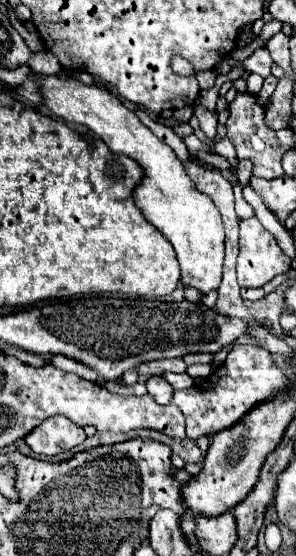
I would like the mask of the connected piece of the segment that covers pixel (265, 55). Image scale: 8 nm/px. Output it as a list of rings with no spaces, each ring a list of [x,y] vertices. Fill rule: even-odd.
[[[259,48],[259,50],[255,50],[245,62],[235,64],[233,60],[229,60],[229,64],[231,64],[231,66],[245,66],[247,72],[255,72],[255,74],[259,74],[259,76],[265,78],[265,76],[269,76],[269,72],[271,72],[273,58],[269,56],[269,50],[267,50],[267,48]]]

